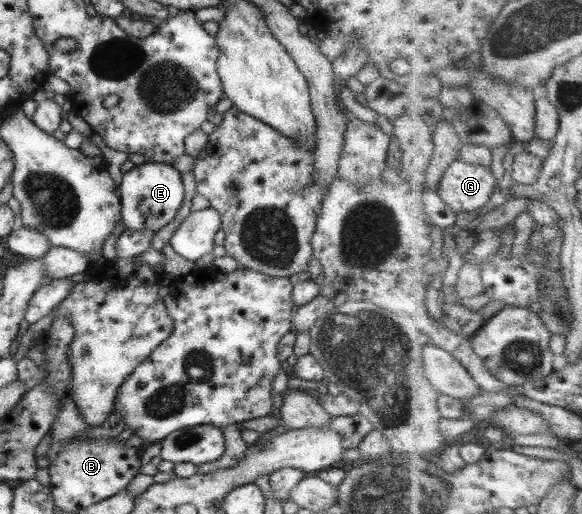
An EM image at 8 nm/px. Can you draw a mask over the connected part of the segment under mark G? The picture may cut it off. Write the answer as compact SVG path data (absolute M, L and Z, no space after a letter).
M457 160L445 172L438 194L455 212L474 212L486 206L498 180L484 165Z

